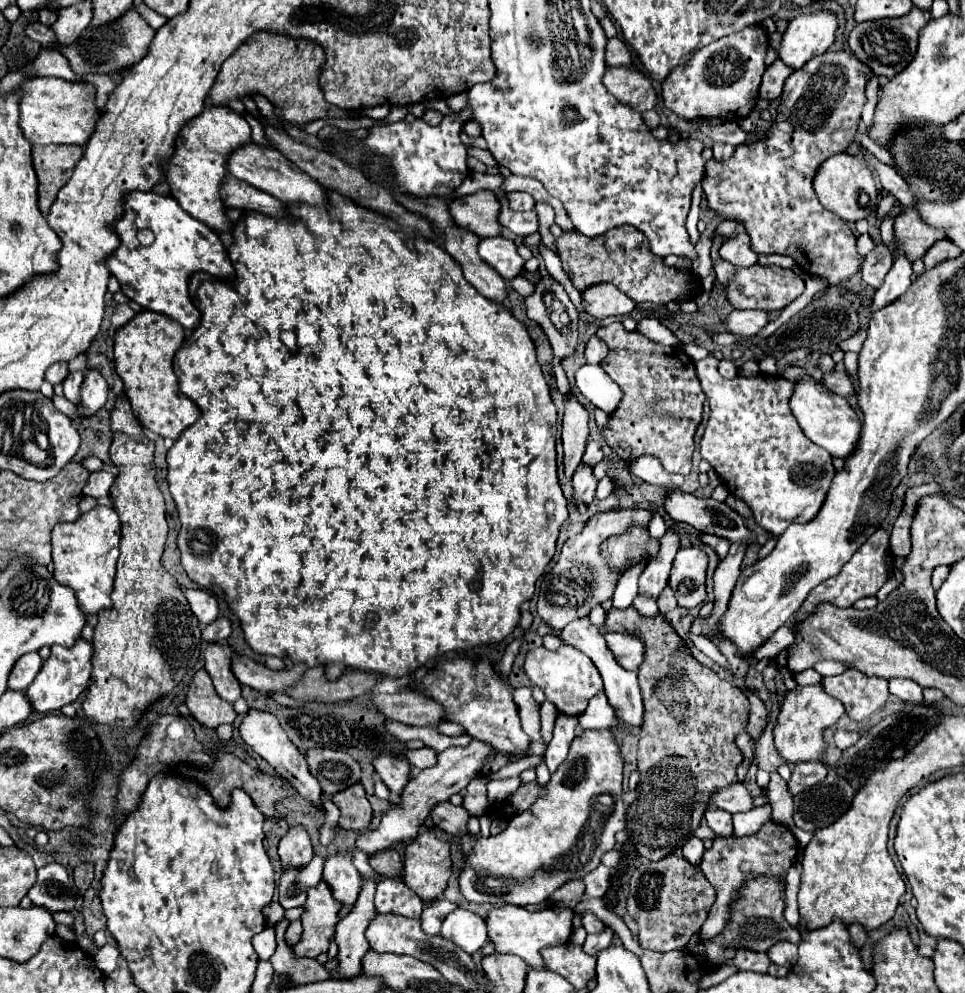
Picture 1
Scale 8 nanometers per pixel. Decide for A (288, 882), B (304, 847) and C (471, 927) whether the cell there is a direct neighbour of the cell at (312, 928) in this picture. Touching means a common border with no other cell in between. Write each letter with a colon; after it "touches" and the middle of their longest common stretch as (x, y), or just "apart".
A: touches (310, 888)
B: apart
C: apart

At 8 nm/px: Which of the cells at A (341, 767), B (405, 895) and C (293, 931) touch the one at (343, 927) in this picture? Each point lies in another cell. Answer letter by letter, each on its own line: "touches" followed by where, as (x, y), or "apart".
A: apart
B: touches (373, 899)
C: apart

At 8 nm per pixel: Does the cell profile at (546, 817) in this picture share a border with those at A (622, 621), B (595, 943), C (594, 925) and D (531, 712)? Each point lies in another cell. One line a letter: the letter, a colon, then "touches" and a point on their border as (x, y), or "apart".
A: touches (625, 817)
B: apart
C: apart
D: apart

